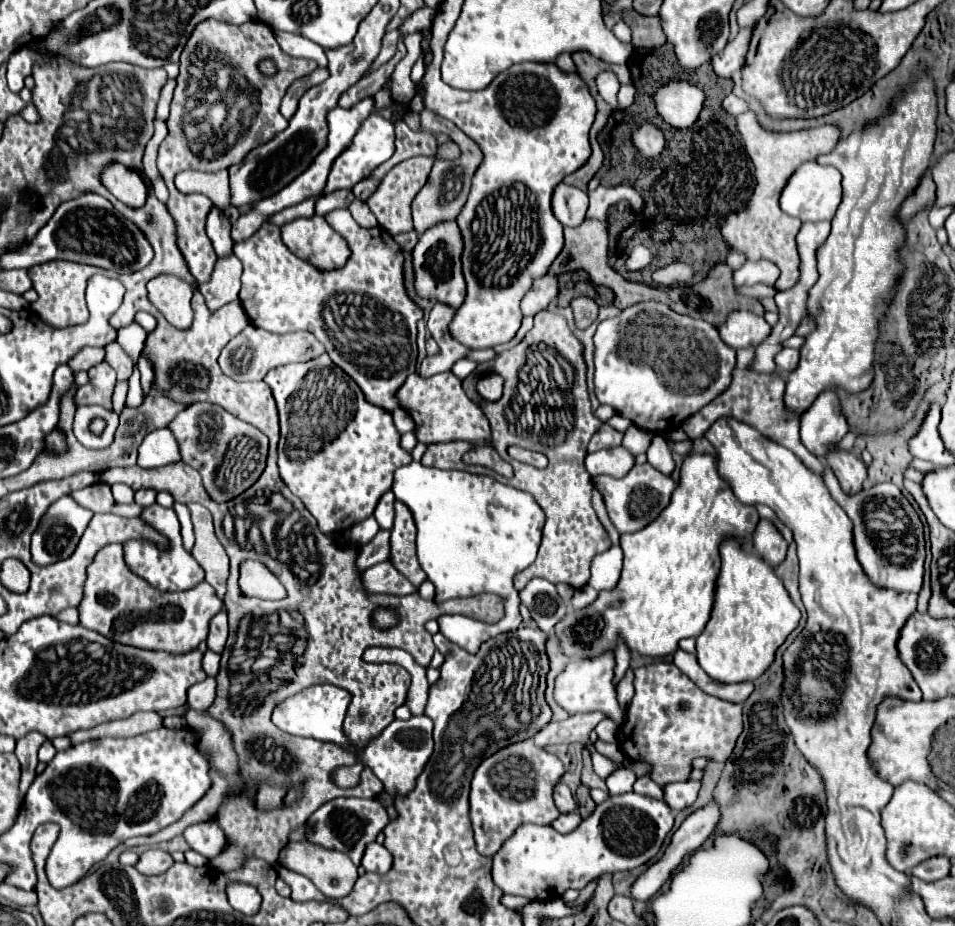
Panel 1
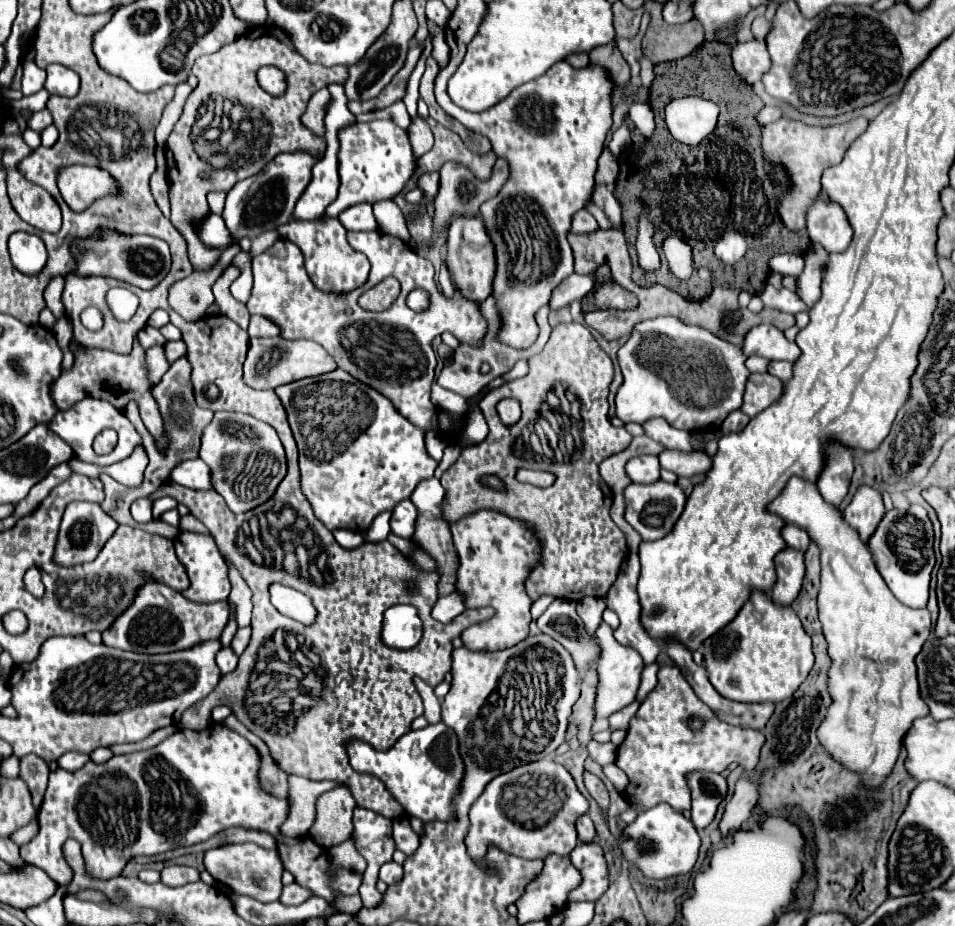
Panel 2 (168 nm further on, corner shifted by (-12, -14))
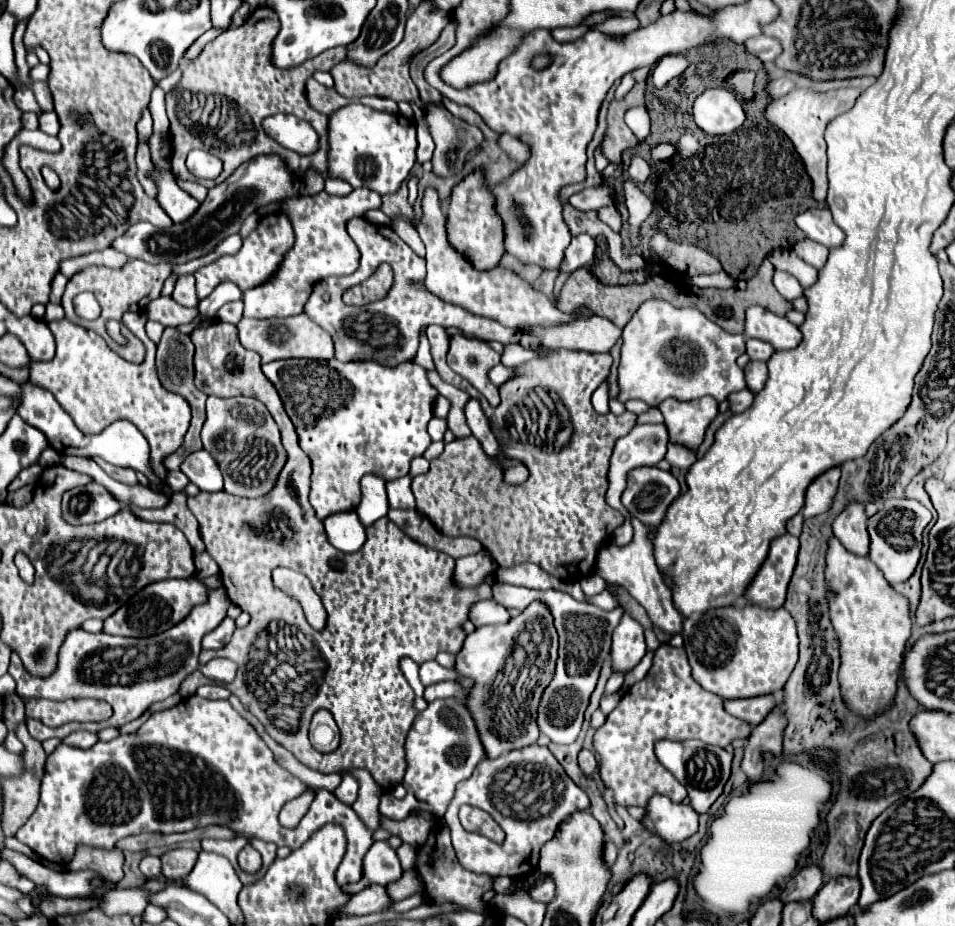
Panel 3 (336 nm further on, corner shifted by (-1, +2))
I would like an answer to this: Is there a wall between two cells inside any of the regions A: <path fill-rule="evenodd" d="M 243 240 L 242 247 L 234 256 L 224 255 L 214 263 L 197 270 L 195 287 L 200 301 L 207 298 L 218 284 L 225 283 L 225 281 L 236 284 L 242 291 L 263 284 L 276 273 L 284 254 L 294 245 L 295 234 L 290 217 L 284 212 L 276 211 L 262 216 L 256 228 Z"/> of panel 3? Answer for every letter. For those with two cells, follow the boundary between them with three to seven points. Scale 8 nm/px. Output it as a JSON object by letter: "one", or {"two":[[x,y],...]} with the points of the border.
{"A":"one"}

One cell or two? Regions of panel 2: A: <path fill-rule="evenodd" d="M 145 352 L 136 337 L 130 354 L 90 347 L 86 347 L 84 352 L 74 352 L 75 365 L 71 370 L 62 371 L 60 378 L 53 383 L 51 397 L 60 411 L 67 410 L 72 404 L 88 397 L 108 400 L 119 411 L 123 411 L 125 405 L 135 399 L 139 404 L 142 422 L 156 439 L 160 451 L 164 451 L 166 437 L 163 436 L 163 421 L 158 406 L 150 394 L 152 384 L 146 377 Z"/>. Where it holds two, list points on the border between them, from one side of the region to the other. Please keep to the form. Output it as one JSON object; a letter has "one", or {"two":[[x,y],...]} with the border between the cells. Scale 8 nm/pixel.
{"A":"one"}

